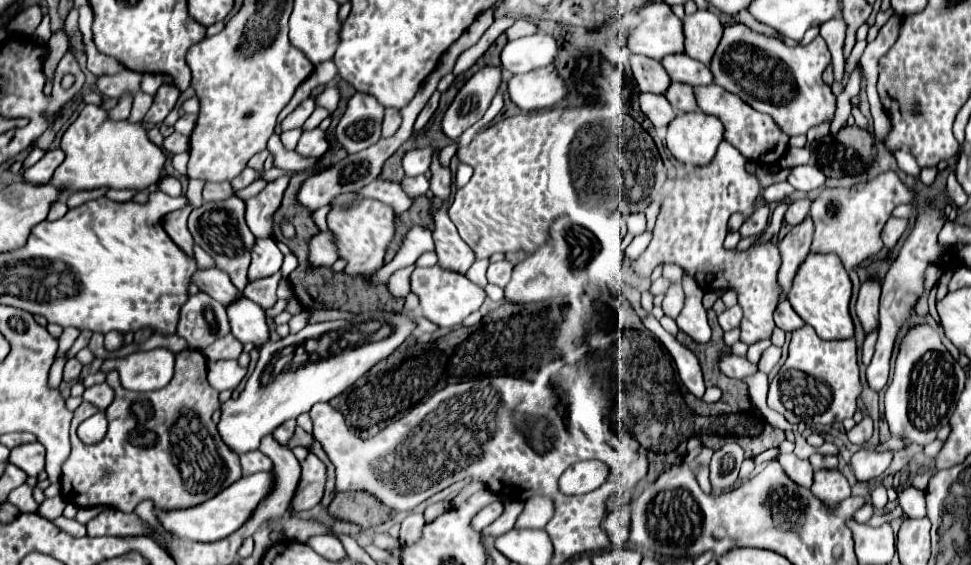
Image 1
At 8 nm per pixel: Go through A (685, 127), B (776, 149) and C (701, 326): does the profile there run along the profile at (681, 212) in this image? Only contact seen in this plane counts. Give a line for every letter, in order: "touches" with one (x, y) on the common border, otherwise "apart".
A: touches (711, 160)
B: touches (737, 149)
C: touches (696, 280)

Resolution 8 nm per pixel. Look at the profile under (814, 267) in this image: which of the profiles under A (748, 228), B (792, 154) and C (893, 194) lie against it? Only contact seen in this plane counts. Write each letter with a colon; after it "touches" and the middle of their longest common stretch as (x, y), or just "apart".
A: apart
B: apart
C: touches (834, 254)

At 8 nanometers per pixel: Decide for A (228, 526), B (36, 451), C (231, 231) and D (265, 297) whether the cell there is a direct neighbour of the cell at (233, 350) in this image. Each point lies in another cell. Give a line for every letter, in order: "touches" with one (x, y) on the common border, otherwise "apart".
A: apart
B: apart
C: apart
D: apart

